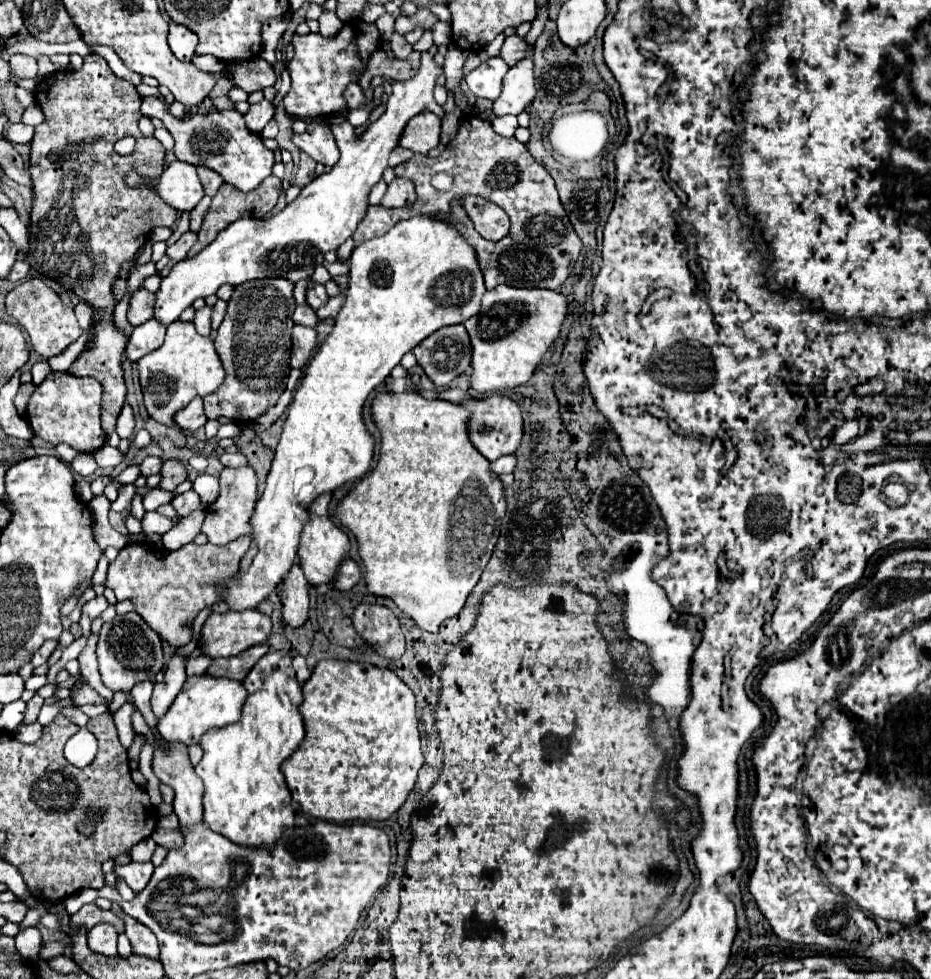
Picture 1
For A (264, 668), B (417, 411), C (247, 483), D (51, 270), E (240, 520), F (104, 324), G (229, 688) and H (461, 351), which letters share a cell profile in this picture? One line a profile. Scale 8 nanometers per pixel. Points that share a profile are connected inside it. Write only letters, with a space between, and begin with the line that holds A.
A
B
C E
D F
G
H

